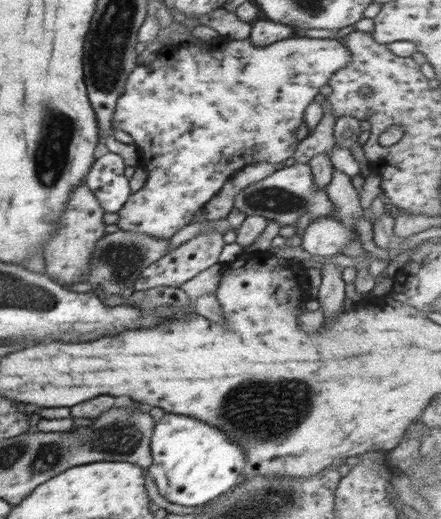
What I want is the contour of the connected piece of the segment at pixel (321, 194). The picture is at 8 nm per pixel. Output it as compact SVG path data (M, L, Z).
M289 162L284 164L283 167L278 167L273 174L265 177L264 179L251 183L246 188L235 196L233 199L233 207L239 209L241 213L245 215L261 215L266 217L268 220L275 220L280 223L280 227L286 225L293 225L297 223L298 217L301 217L301 214L311 214L312 221L317 218L330 217L329 212L331 207L335 206L334 203L331 203L331 200L327 197L326 190L320 189L314 185L313 176L311 173L310 165L307 163L292 163Z

